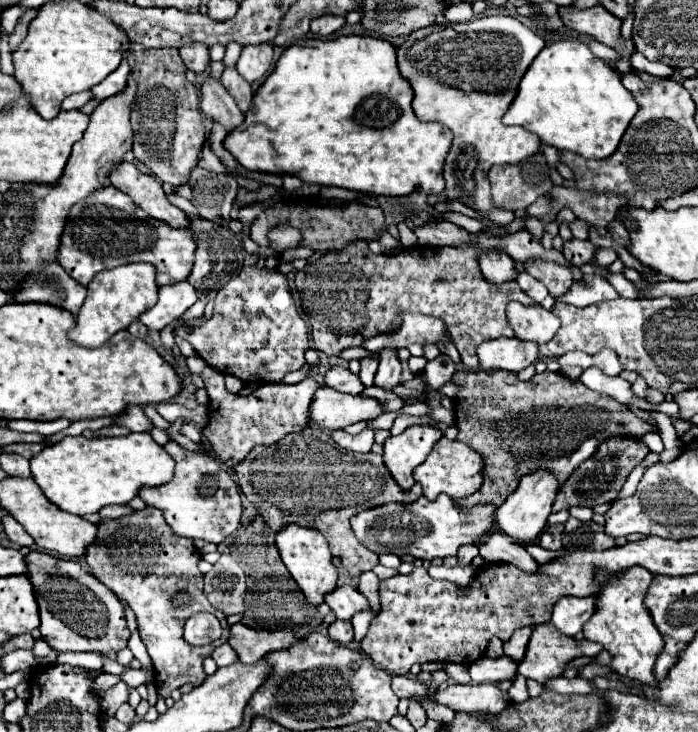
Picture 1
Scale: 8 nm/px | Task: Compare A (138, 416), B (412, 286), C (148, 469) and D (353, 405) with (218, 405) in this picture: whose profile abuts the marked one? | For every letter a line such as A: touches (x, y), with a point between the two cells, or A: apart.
A: apart
B: touches (316, 349)
C: apart
D: touches (309, 404)

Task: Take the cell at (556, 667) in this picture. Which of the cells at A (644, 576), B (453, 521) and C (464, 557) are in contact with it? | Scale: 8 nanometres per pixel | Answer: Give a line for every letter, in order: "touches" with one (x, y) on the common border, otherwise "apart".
A: touches (594, 641)
B: apart
C: apart

